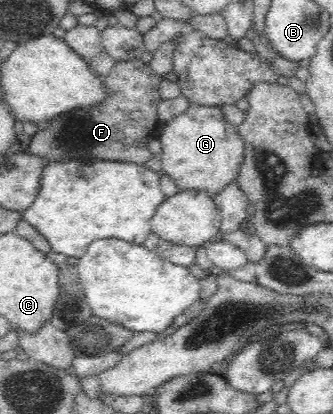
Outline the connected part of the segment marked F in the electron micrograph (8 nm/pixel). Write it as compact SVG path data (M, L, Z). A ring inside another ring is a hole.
M140 60L119 62L104 78L108 96L101 106L73 108L71 112L49 120L47 128L39 129L33 135L25 152L39 156L46 164L65 160L109 160L150 165L149 161L154 157L144 141L153 136L159 123L157 107L162 99L158 91L162 82L149 65Z

